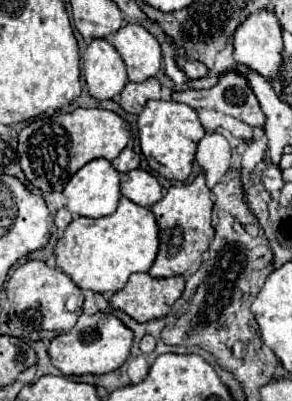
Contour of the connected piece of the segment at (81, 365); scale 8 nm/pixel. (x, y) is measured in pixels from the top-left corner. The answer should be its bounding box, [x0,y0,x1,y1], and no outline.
[48,313,132,375]

